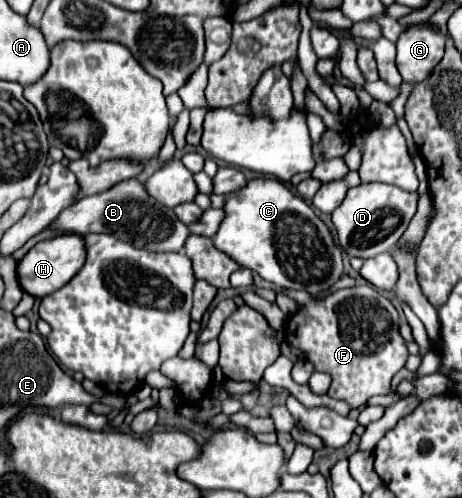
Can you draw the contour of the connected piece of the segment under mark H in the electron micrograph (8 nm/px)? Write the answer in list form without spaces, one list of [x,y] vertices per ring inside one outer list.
[[[61,235],[53,239],[45,239],[37,243],[33,249],[29,249],[19,261],[17,261],[17,279],[25,293],[29,293],[35,299],[41,299],[65,283],[81,269],[85,263],[85,243],[81,241],[81,235]]]

